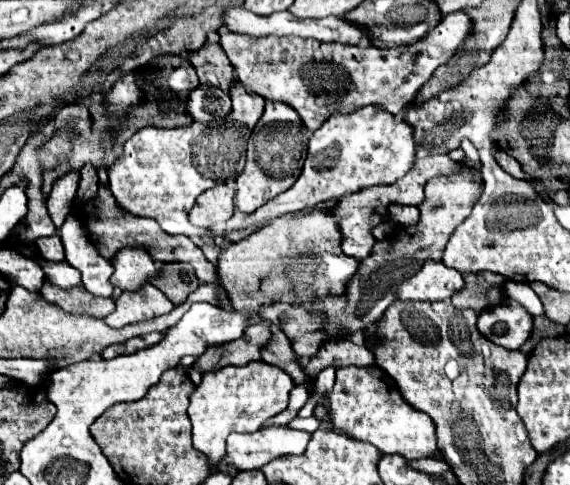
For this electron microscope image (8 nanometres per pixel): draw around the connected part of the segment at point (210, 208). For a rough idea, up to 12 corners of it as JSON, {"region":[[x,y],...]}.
{"region":[[217,184],[197,196],[189,222],[225,224],[235,212],[235,190]]}

